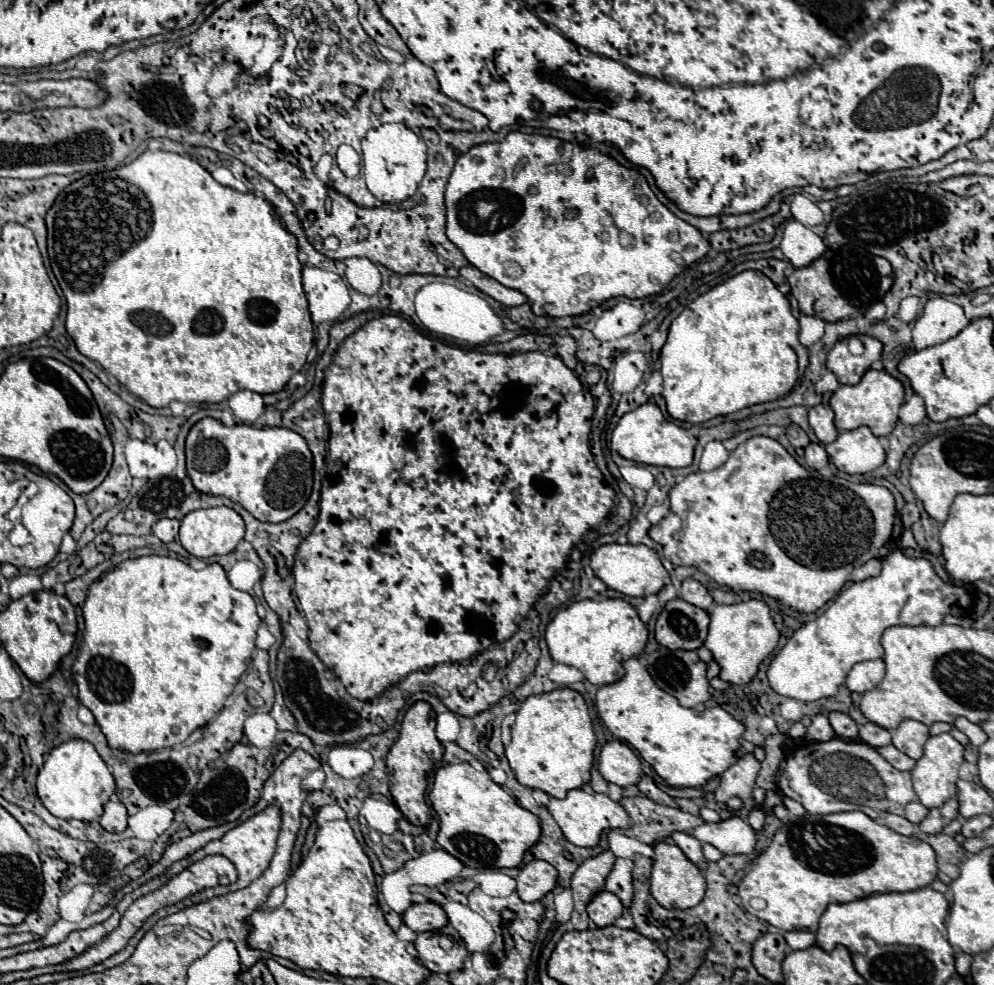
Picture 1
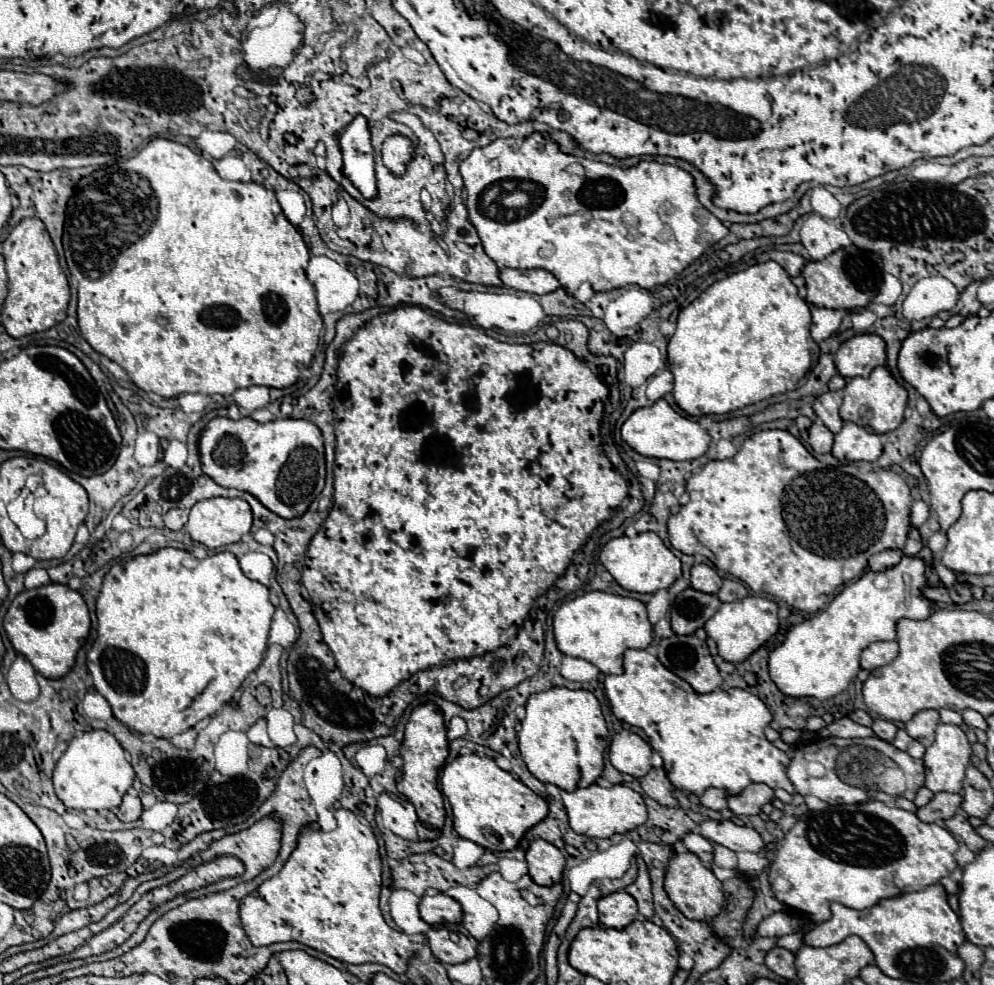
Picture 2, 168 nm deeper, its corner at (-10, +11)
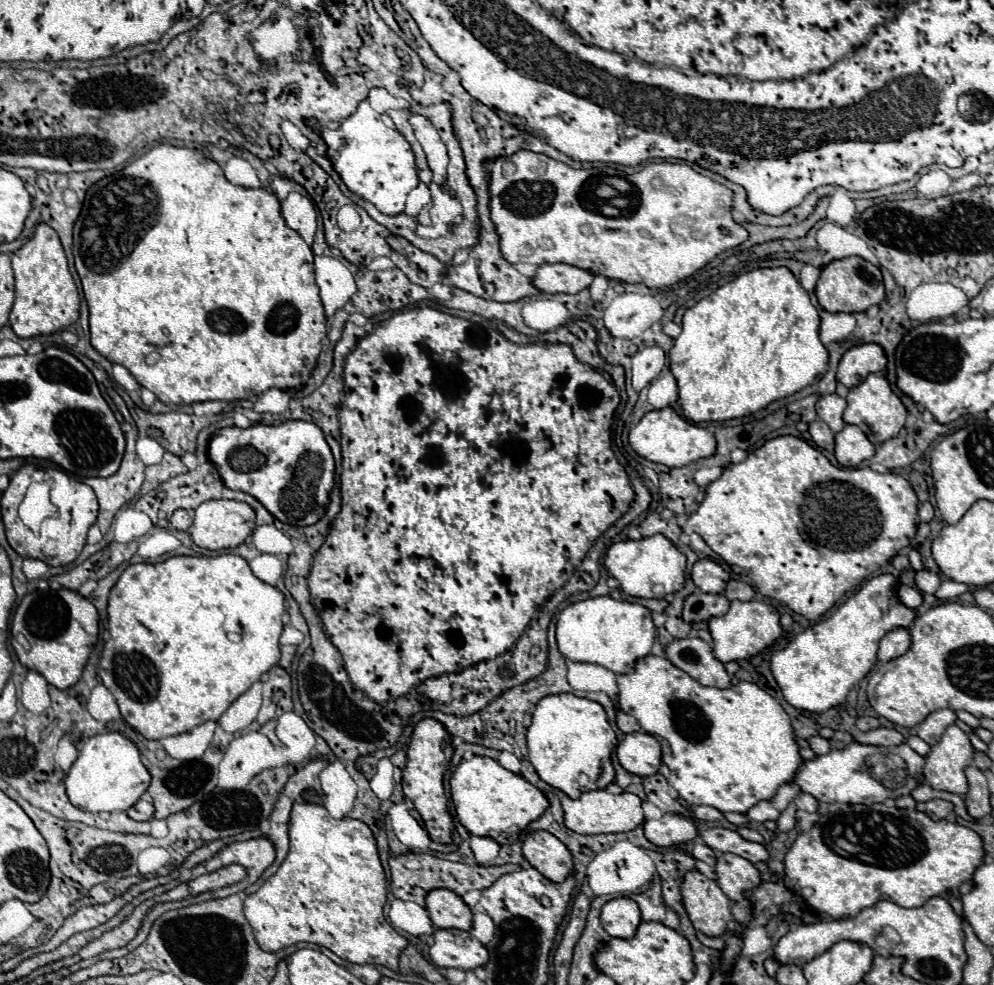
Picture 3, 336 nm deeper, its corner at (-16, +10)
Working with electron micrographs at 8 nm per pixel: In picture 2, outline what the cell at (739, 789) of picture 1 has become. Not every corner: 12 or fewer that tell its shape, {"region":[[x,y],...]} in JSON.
{"region":[[708,788],[700,804],[710,810],[724,810],[726,792]]}

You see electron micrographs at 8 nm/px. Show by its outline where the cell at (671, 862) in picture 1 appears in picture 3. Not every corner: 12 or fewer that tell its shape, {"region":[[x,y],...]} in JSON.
{"region":[[692,869],[680,891],[694,929],[724,935],[732,919],[720,885]]}

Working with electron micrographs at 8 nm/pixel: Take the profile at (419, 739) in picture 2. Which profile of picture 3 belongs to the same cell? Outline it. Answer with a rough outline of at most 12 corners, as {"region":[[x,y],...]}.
{"region":[[436,719],[412,733],[404,795],[428,835],[452,843],[444,771],[454,747]]}

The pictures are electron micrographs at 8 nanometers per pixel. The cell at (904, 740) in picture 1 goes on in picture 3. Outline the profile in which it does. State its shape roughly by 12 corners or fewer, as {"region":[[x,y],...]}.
{"region":[[952,709],[930,713],[918,725],[918,737],[934,745],[956,721]]}

